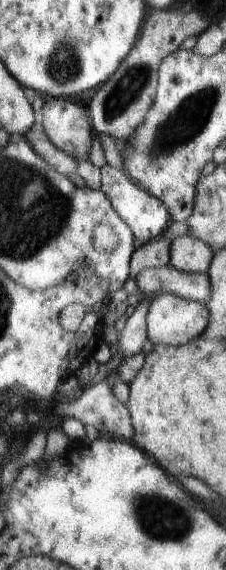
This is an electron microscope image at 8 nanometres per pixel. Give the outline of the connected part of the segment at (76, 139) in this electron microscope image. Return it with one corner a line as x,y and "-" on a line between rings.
46,98
41,117
52,142
78,160
85,161
98,134
89,108
62,98

